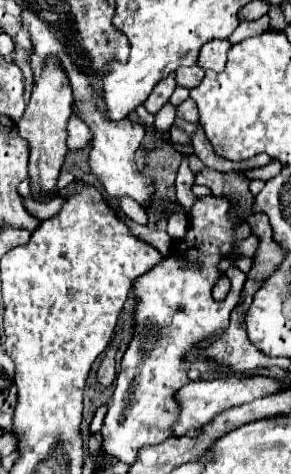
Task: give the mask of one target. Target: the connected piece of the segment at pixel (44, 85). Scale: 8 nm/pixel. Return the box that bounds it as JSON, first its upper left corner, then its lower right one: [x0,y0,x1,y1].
[17,59,71,193]

